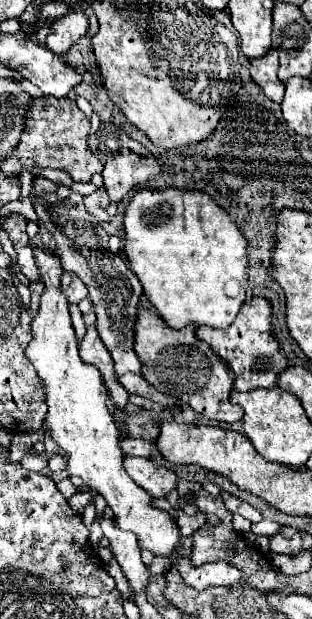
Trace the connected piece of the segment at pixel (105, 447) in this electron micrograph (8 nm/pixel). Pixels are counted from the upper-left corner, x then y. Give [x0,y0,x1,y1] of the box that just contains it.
[26,249,244,591]

